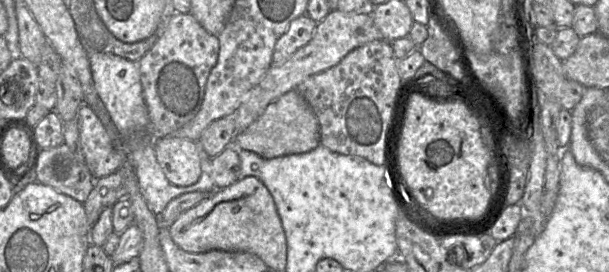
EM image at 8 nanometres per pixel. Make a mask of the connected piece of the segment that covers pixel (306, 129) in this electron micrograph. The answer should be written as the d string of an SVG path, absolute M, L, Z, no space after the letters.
M290 90L271 102L264 113L245 130L237 133L232 145L267 159L306 153L320 145L319 121L303 96L297 90Z

